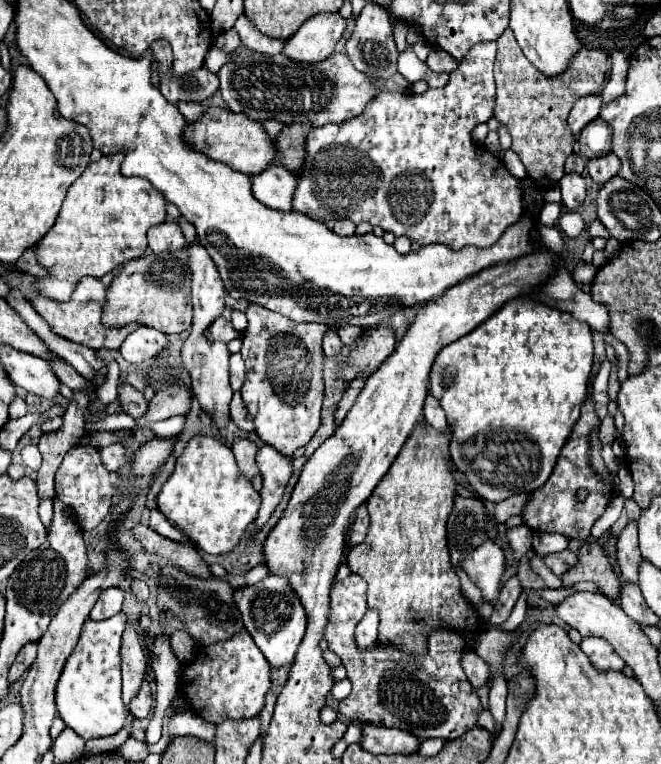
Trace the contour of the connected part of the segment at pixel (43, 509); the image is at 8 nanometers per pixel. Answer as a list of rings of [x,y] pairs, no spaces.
[[[51,501],[39,503],[39,517],[41,517],[45,527],[49,527],[49,523],[53,523],[53,503]]]

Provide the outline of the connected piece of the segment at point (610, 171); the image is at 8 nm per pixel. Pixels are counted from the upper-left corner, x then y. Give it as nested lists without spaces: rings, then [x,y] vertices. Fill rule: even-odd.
[[[609,151],[609,155],[601,155],[601,157],[591,159],[591,161],[587,163],[587,169],[589,169],[591,179],[593,179],[595,183],[599,183],[599,185],[607,183],[613,175],[617,175],[619,167],[621,167],[621,161],[617,159],[617,155],[615,155],[613,151]]]

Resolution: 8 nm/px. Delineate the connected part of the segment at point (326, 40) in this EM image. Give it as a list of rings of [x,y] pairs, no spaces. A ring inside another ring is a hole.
[[[321,13],[309,17],[283,47],[283,55],[299,63],[325,61],[345,31],[347,21],[339,13]]]

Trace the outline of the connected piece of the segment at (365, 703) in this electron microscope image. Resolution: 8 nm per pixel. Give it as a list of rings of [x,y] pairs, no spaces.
[[[349,575],[331,589],[331,613],[325,639],[331,651],[343,659],[347,679],[353,683],[351,693],[339,701],[337,711],[347,719],[409,731],[421,741],[431,737],[461,737],[467,729],[477,725],[477,713],[481,711],[479,697],[459,663],[459,651],[465,645],[461,635],[451,629],[431,629],[427,637],[427,651],[421,655],[403,653],[393,643],[381,641],[377,641],[371,649],[361,651],[353,633],[367,611],[365,587],[367,583],[361,575]]]

